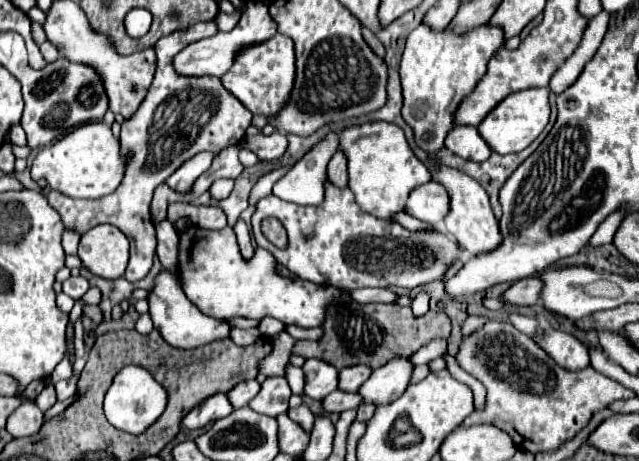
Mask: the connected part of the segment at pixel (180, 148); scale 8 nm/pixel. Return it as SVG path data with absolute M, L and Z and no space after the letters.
M216 22L194 24L190 30L174 32L166 38L160 38L154 46L156 52L156 74L148 96L140 104L138 112L122 124L122 158L126 158L126 174L122 178L122 186L98 200L72 200L66 194L50 192L48 202L58 214L66 230L76 234L84 234L98 224L114 224L120 228L130 240L130 262L126 268L126 280L136 282L144 278L152 266L156 238L154 238L154 222L150 218L150 202L154 188L164 182L182 162L192 158L198 152L222 152L226 146L238 144L244 136L244 130L250 126L252 114L230 94L220 78L202 76L202 78L186 78L174 70L174 56L182 52L190 42L212 36L216 30Z

